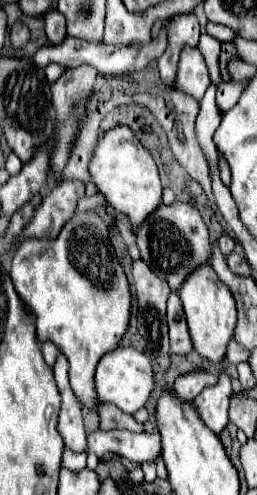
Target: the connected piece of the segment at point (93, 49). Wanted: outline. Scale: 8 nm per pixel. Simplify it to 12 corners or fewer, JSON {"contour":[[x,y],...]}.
{"contour":[[166,28],[144,50],[102,42],[42,46],[34,64],[90,64],[98,74],[144,70],[166,48]]}

